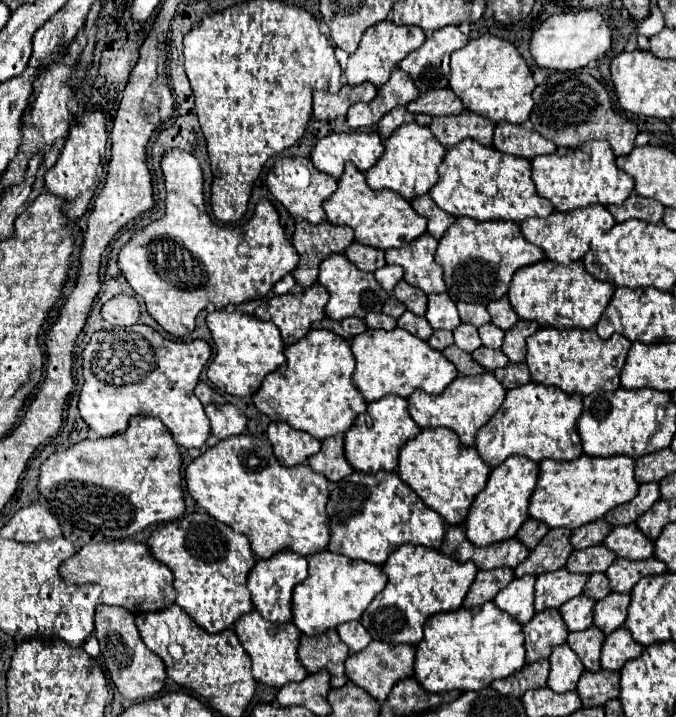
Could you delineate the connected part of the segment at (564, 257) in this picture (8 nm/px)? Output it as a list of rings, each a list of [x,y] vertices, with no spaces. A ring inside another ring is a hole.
[[[586,206],[578,208],[574,212],[552,212],[548,218],[530,218],[520,224],[520,230],[524,238],[538,248],[544,250],[544,256],[558,264],[572,264],[576,260],[582,260],[584,254],[592,248],[608,230],[616,224],[612,214],[602,206]]]

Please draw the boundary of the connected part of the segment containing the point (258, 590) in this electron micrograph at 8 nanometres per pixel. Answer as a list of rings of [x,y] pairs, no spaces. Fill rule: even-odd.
[[[282,550],[276,552],[272,558],[258,560],[256,566],[248,574],[248,590],[252,594],[252,604],[254,610],[260,612],[260,616],[268,622],[290,622],[290,602],[292,602],[292,588],[300,584],[308,576],[308,562],[304,556],[292,552],[292,550]]]

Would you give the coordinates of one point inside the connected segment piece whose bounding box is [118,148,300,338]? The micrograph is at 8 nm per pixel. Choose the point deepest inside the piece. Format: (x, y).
(180, 263)

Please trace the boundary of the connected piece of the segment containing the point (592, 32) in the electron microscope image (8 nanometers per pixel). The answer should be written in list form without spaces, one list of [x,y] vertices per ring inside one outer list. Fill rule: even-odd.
[[[578,10],[550,16],[532,32],[530,38],[530,54],[534,62],[542,68],[550,70],[576,70],[584,68],[588,62],[604,56],[610,50],[610,28],[602,14],[596,10]]]

